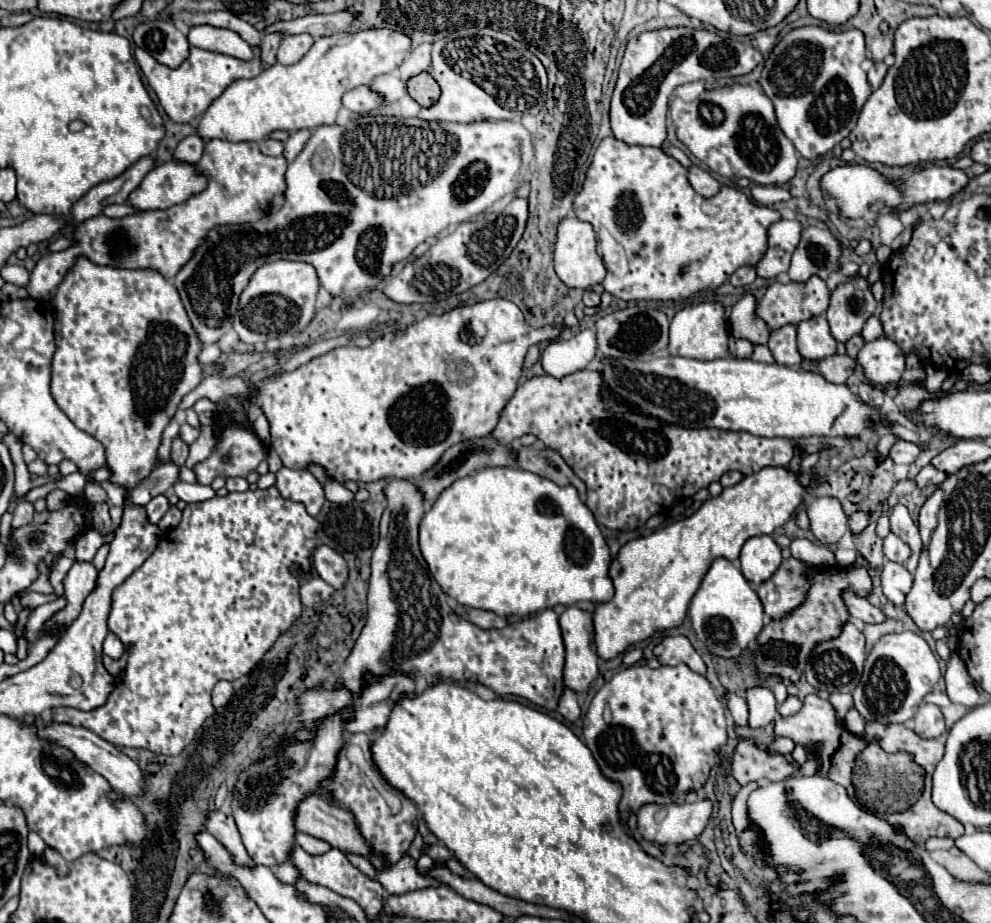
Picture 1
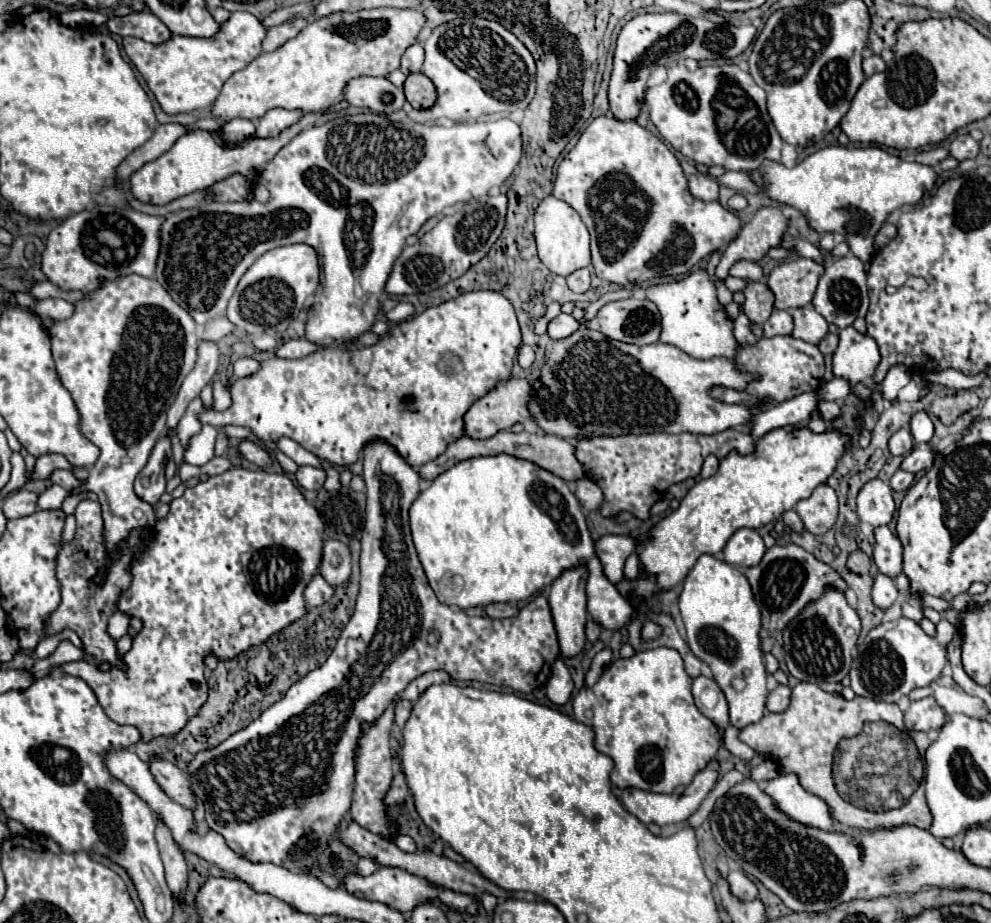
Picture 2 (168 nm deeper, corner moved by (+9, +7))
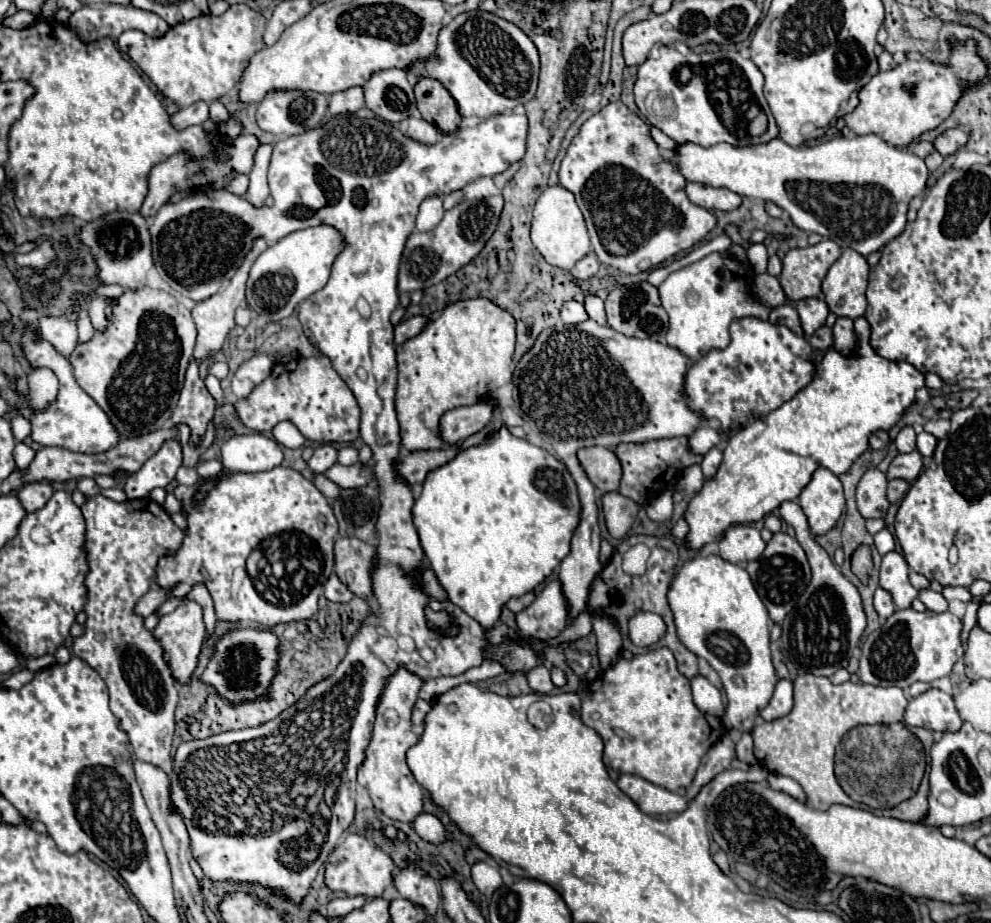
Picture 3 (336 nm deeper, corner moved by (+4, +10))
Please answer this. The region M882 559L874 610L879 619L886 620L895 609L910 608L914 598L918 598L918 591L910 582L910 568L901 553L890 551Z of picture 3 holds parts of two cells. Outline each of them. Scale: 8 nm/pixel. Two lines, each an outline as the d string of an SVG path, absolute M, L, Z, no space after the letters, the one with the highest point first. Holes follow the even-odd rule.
M890 551L882 559L878 586L890 594L896 609L910 608L914 598L918 598L918 591L910 582L910 568L905 557L901 553Z
M880 587L876 588L874 594L874 610L877 612L879 619L886 620L895 612L896 606L893 605L893 599L890 598L890 594L886 593L886 590L882 590Z

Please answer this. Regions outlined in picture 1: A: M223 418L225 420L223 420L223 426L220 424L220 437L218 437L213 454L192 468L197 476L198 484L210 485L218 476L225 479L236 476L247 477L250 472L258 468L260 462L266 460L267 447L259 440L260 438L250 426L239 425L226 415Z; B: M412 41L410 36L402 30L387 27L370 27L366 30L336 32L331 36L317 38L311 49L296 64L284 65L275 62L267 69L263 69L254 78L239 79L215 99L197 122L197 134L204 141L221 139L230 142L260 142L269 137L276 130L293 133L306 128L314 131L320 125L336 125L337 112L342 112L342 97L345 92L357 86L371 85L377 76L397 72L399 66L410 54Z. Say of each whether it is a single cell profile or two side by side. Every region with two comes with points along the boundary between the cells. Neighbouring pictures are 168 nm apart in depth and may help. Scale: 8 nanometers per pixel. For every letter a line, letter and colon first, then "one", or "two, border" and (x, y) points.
A: one
B: one

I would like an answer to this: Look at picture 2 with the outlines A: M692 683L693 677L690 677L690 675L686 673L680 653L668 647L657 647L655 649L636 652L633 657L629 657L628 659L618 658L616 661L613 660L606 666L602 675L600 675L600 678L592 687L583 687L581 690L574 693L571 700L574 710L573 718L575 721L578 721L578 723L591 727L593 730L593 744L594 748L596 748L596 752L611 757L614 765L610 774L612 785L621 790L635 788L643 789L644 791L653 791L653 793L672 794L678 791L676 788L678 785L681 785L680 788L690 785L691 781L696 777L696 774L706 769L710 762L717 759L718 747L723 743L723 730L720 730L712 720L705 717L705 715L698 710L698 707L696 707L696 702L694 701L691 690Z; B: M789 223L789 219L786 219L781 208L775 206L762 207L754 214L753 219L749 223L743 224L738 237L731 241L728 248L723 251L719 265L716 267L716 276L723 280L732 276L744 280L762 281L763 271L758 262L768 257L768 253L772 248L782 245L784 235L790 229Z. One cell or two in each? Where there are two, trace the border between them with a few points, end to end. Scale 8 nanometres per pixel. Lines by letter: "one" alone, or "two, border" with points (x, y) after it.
A: one
B: two, border (757, 263), (751, 260), (739, 260), (728, 270), (729, 275)

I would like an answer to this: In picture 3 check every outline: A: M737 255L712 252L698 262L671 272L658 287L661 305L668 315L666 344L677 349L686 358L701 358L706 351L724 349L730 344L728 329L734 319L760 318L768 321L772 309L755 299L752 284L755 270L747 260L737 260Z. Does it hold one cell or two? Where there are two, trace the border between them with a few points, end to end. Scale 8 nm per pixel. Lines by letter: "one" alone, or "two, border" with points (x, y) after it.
A: one

